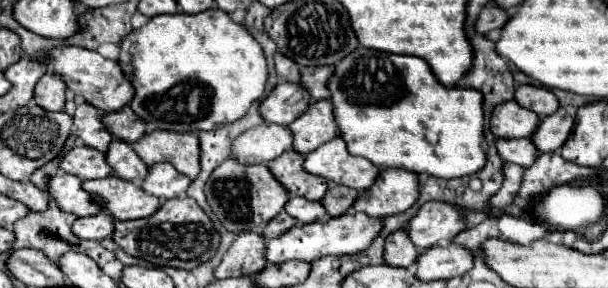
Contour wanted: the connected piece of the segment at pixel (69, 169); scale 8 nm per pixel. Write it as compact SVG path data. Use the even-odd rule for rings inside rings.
M75 146L69 150L59 162L59 168L67 174L79 176L81 180L105 178L111 174L111 166L107 164L105 154L89 146Z

